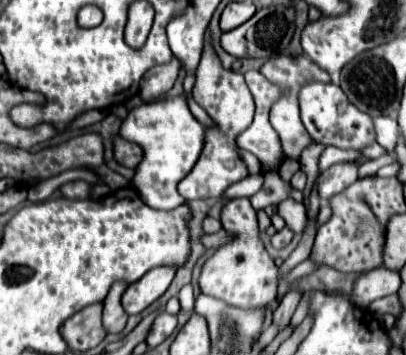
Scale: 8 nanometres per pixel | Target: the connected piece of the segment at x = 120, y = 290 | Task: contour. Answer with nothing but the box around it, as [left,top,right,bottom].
[104,282,128,332]

